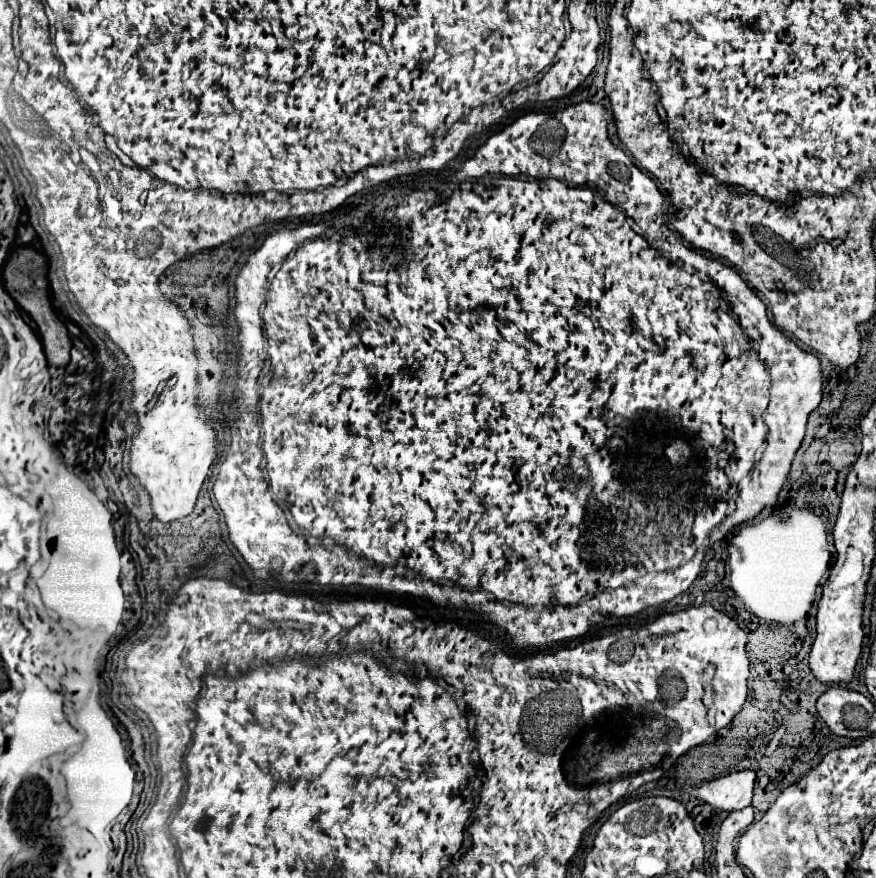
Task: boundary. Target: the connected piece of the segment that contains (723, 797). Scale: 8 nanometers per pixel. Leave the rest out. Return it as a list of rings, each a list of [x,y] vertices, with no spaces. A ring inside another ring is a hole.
[[[754,770],[732,772],[728,776],[702,784],[698,790],[698,796],[714,808],[720,808],[726,812],[740,810],[744,806],[750,806],[752,802],[754,780],[756,780]]]

